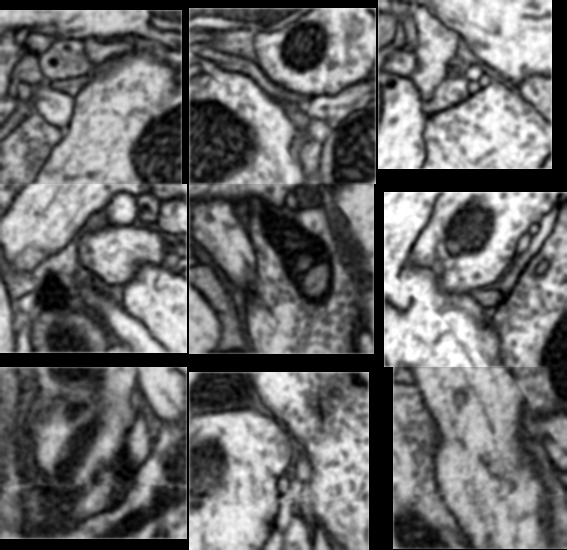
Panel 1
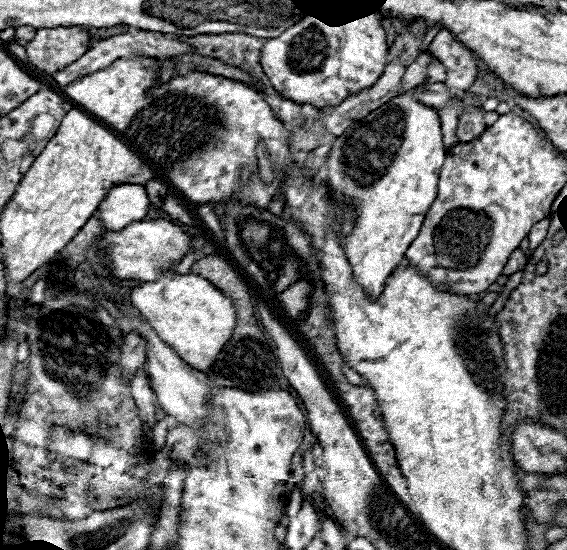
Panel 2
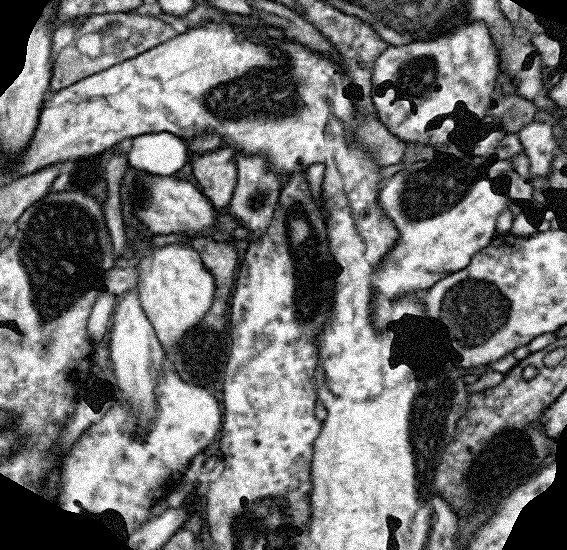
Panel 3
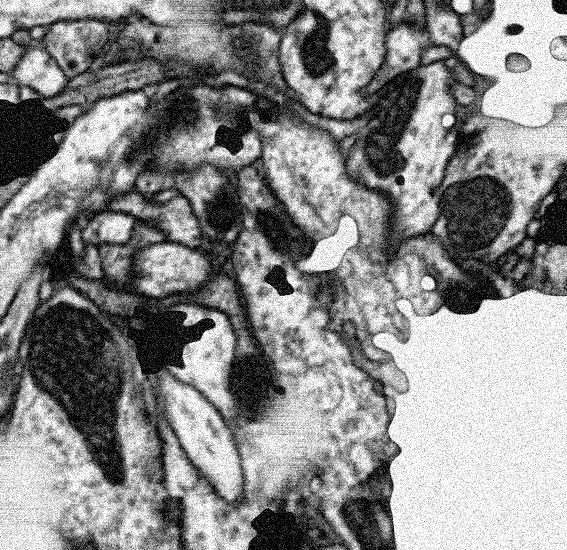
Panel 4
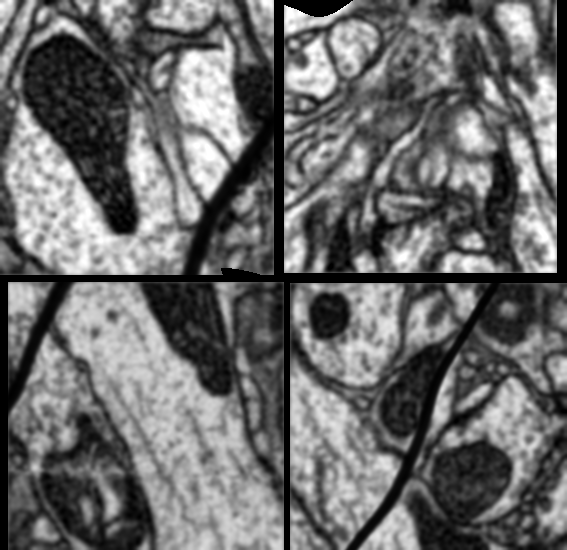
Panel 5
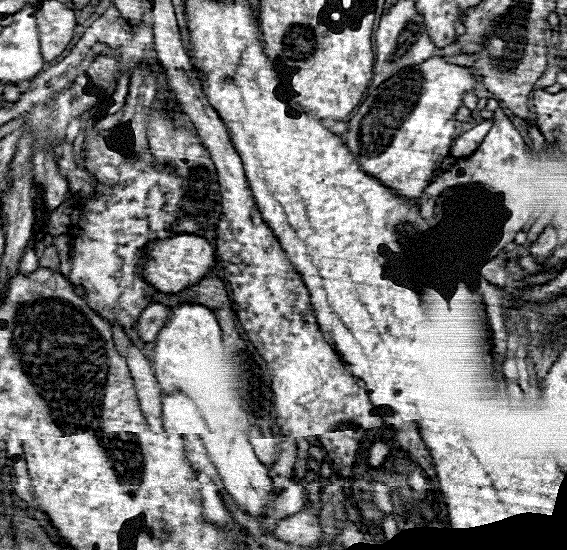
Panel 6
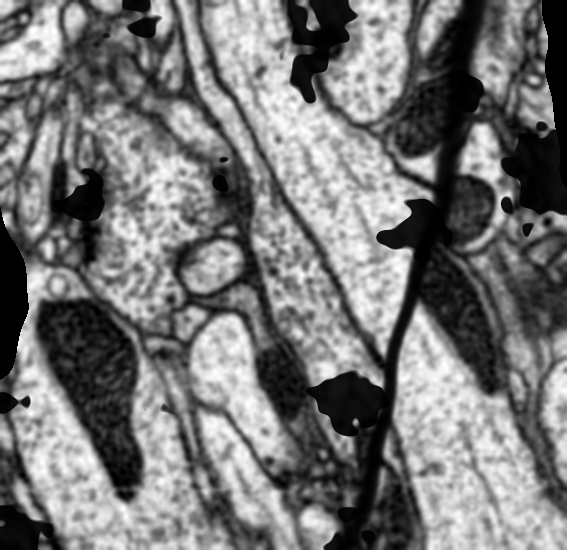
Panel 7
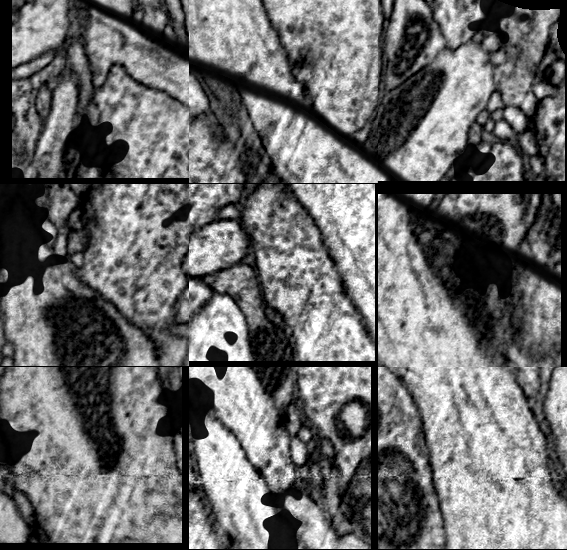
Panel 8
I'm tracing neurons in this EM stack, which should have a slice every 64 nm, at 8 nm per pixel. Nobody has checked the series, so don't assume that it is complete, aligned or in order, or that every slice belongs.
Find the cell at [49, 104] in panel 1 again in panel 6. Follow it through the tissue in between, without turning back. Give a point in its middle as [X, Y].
[14, 56]

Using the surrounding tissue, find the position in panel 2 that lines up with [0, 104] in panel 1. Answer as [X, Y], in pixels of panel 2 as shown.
[11, 76]

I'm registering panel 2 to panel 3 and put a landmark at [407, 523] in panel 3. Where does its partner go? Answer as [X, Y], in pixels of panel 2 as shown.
[491, 437]

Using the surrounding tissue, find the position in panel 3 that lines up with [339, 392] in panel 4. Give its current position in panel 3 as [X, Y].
[280, 404]

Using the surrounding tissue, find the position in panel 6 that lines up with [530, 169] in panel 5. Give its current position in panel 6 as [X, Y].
[235, 183]

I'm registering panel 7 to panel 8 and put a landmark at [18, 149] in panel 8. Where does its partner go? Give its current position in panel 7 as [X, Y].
[5, 165]

